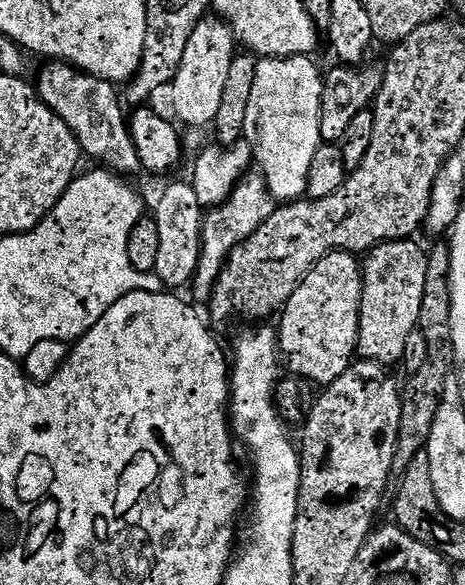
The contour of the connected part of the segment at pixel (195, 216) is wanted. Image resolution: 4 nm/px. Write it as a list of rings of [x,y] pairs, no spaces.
[[[177,182],[171,185],[161,196],[155,210],[157,228],[157,252],[155,254],[154,275],[163,282],[163,286],[175,290],[179,280],[181,288],[186,287],[195,275],[199,260],[200,239],[203,218],[201,207],[190,183]]]

